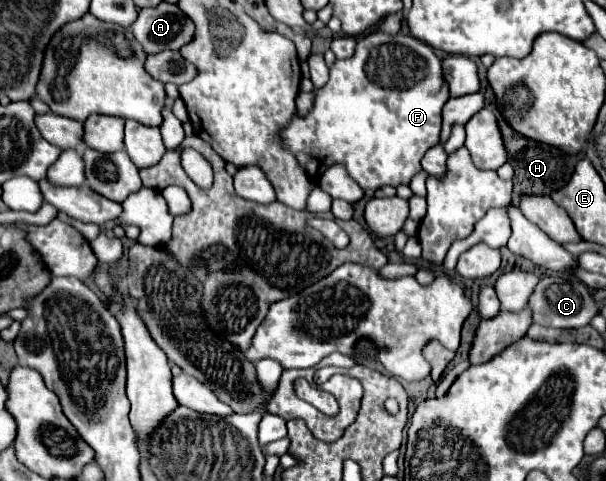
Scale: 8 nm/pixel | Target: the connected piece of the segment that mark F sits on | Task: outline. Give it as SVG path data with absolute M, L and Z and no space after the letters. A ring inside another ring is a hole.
M371 33L357 41L353 57L341 61L337 59L331 65L327 85L315 89L313 107L303 117L295 113L293 121L281 127L279 139L313 181L317 181L333 163L339 163L345 165L347 175L363 191L375 191L385 185L409 185L409 181L423 171L421 159L425 151L441 143L441 109L447 99L449 89L441 75L441 61L429 45L411 35Z

